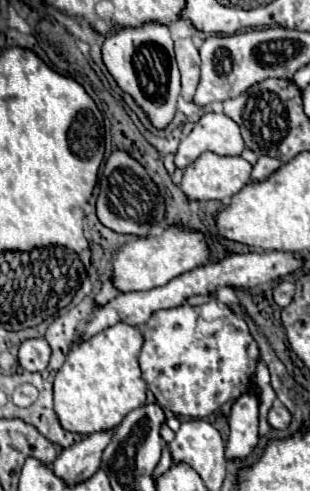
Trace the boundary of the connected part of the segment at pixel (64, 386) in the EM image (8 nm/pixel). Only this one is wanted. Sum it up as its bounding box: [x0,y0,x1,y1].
[54,323,146,435]

